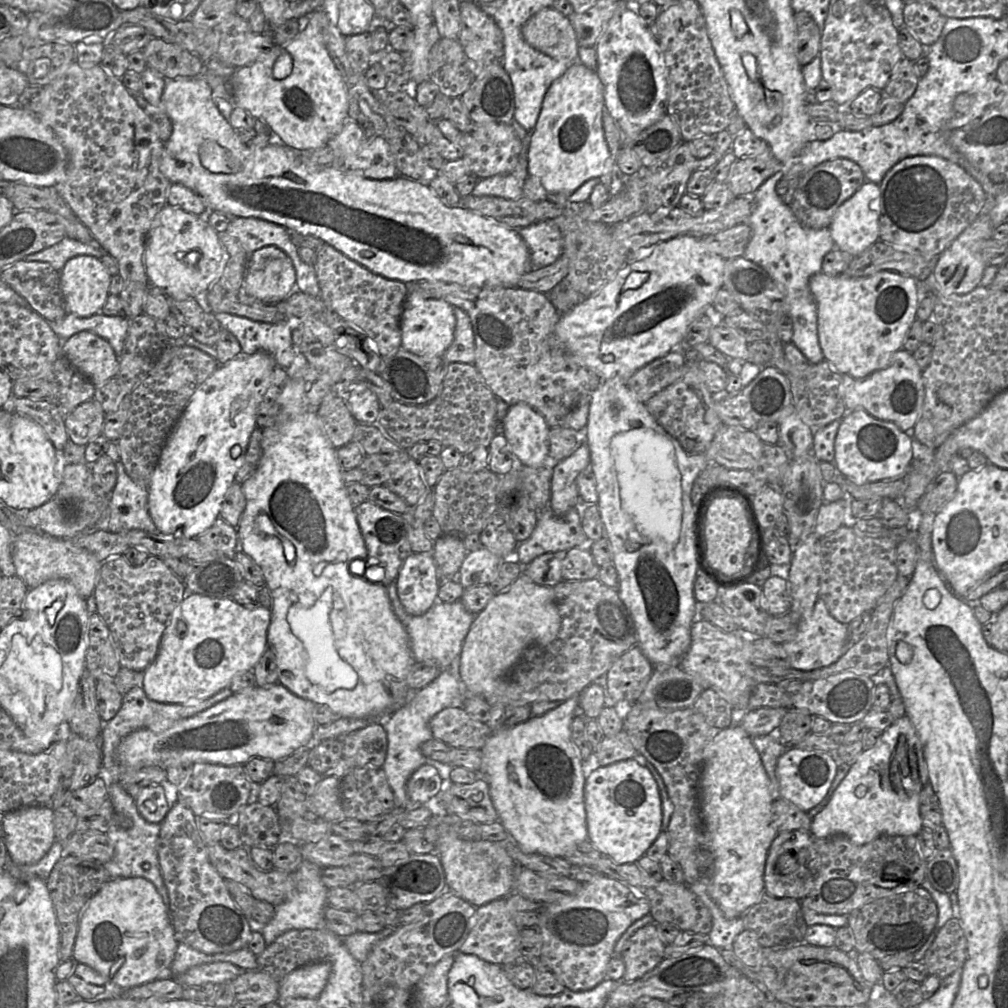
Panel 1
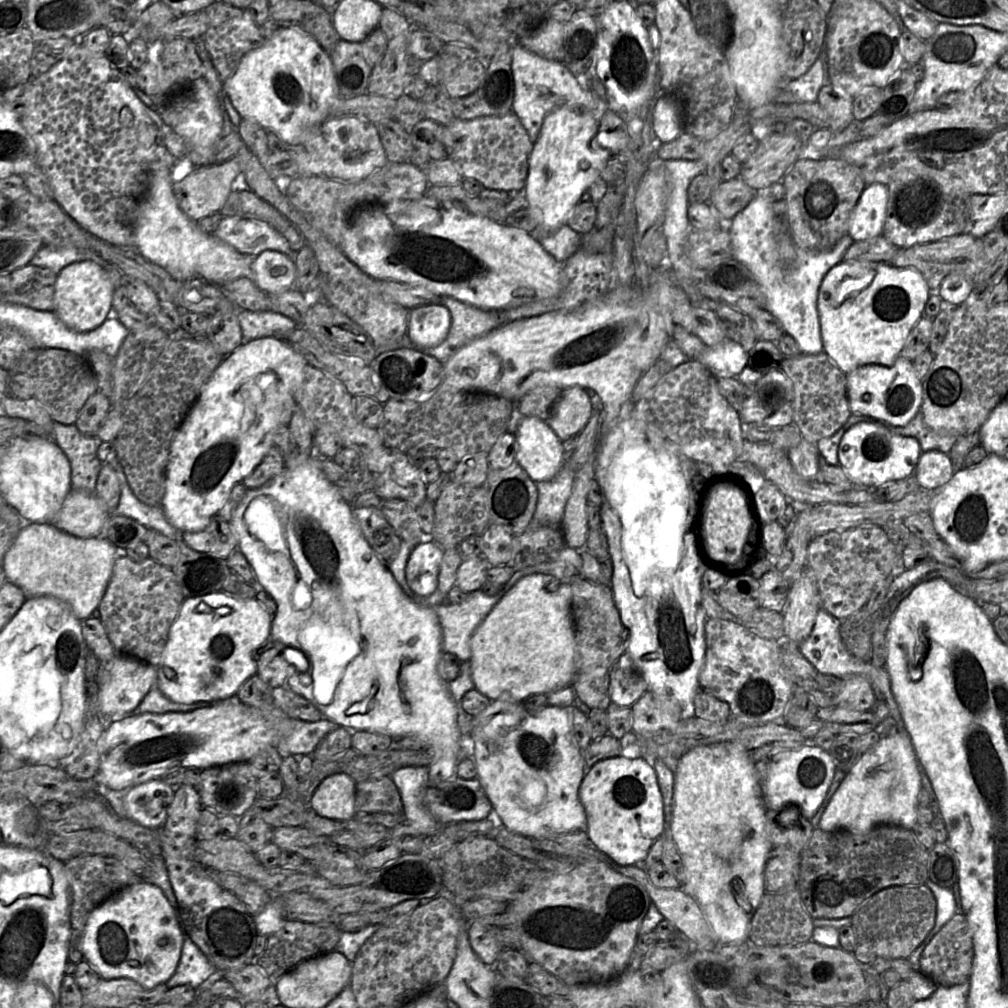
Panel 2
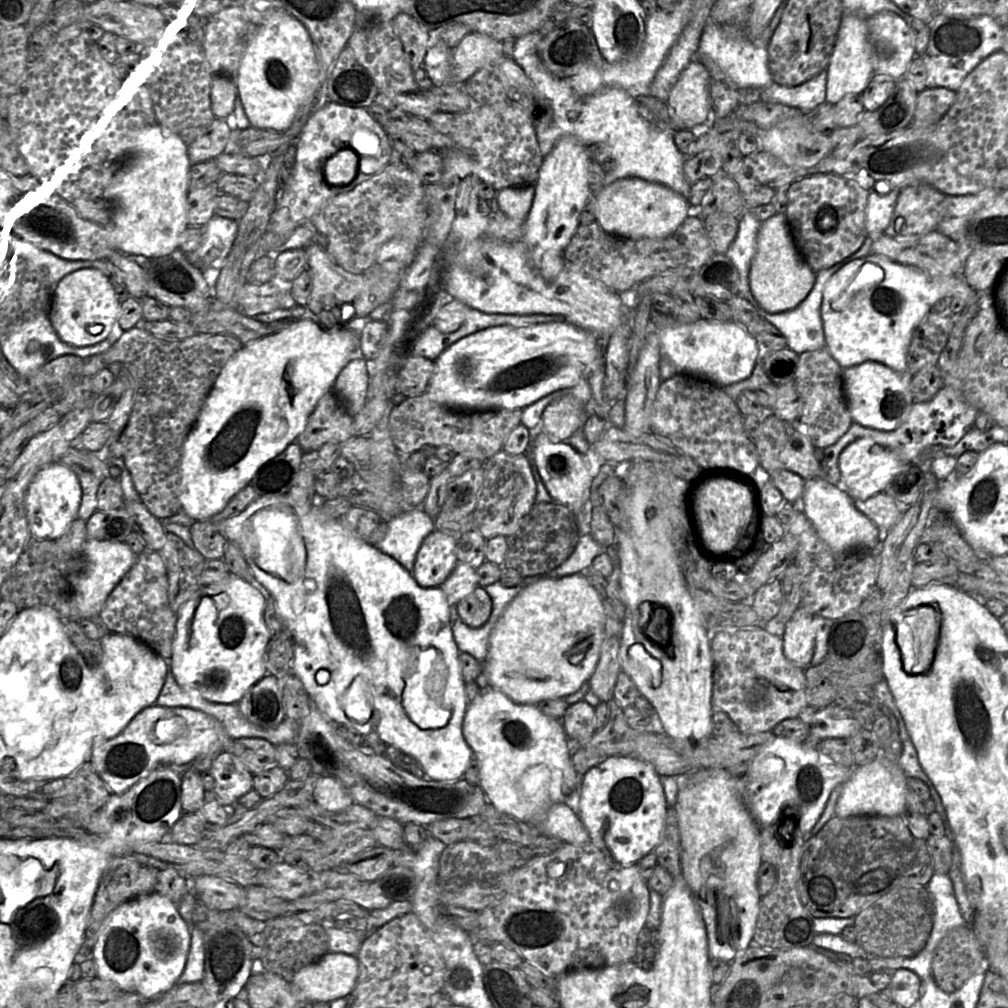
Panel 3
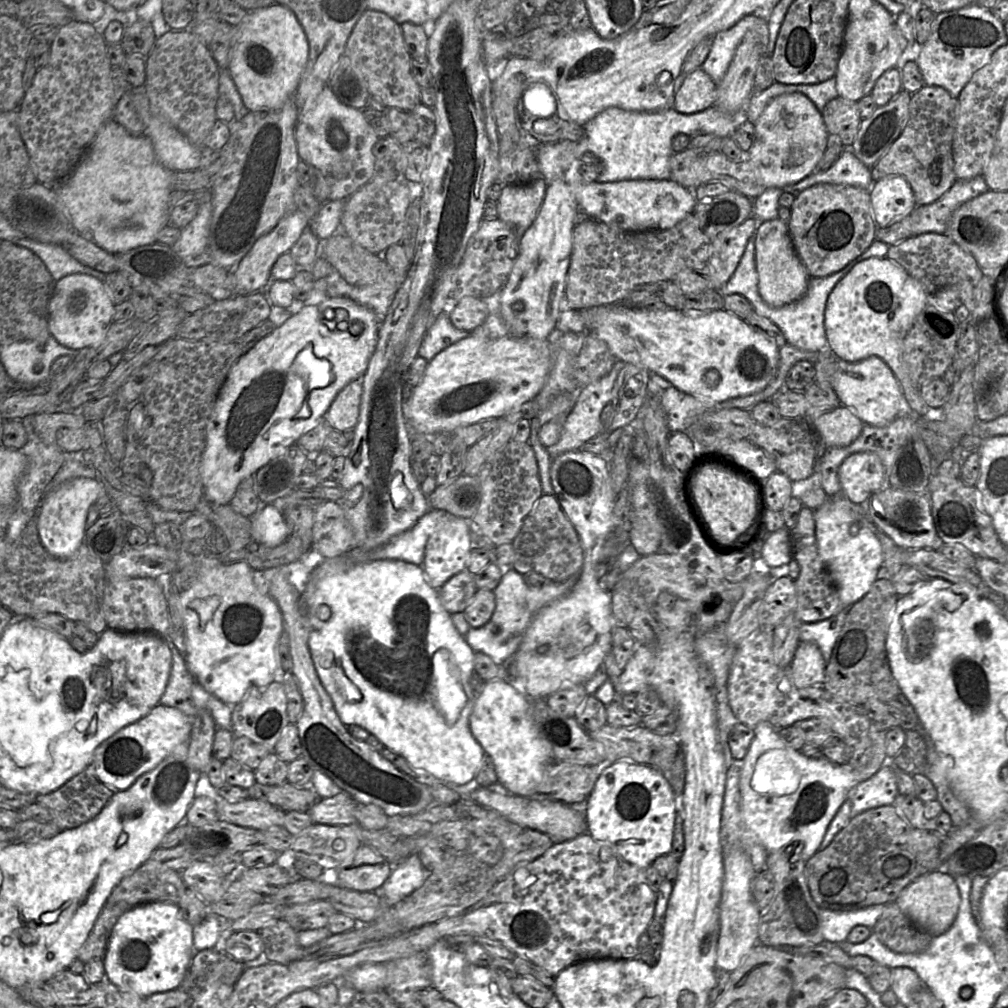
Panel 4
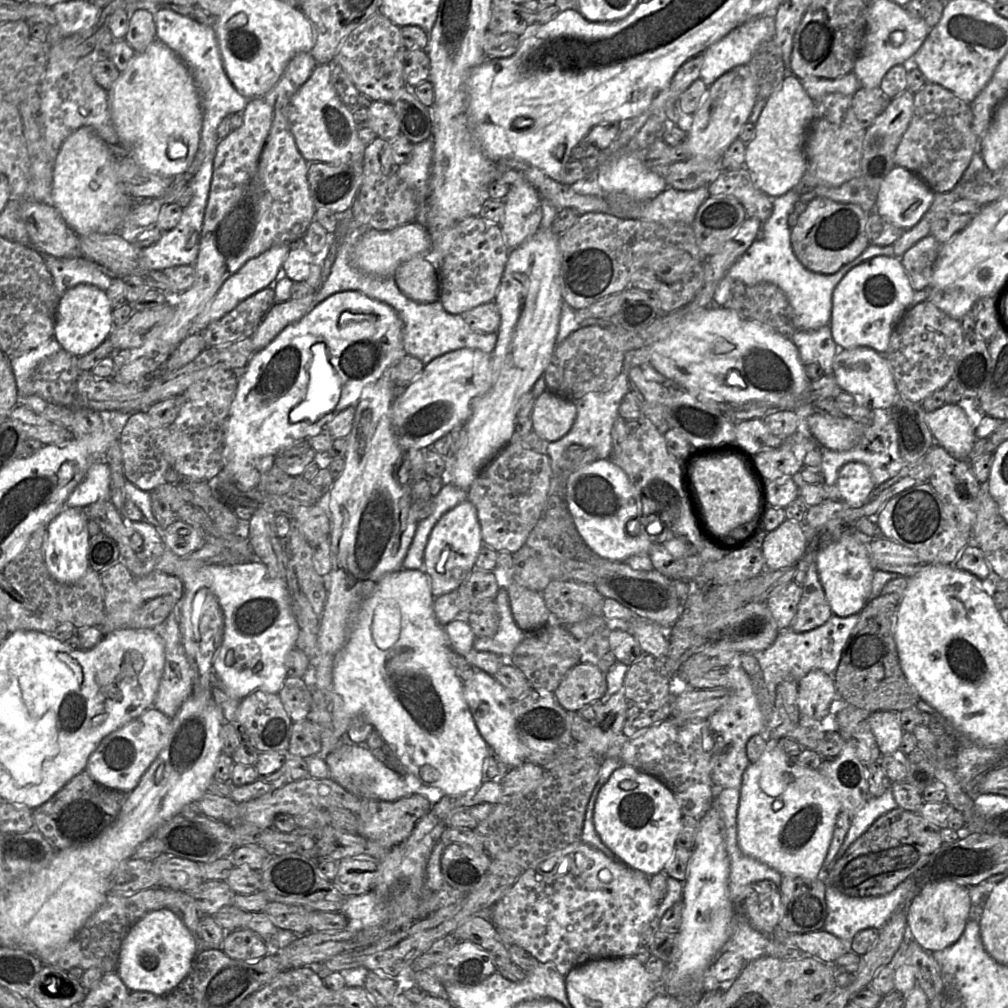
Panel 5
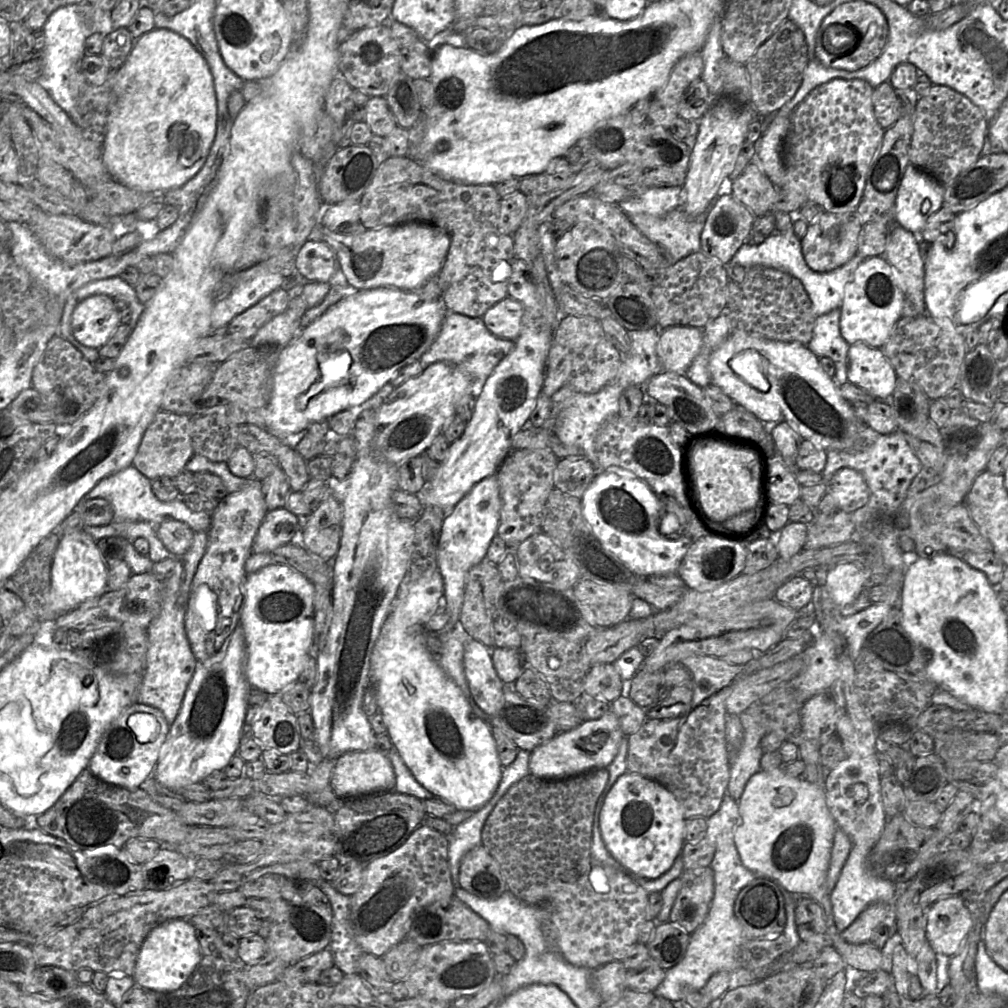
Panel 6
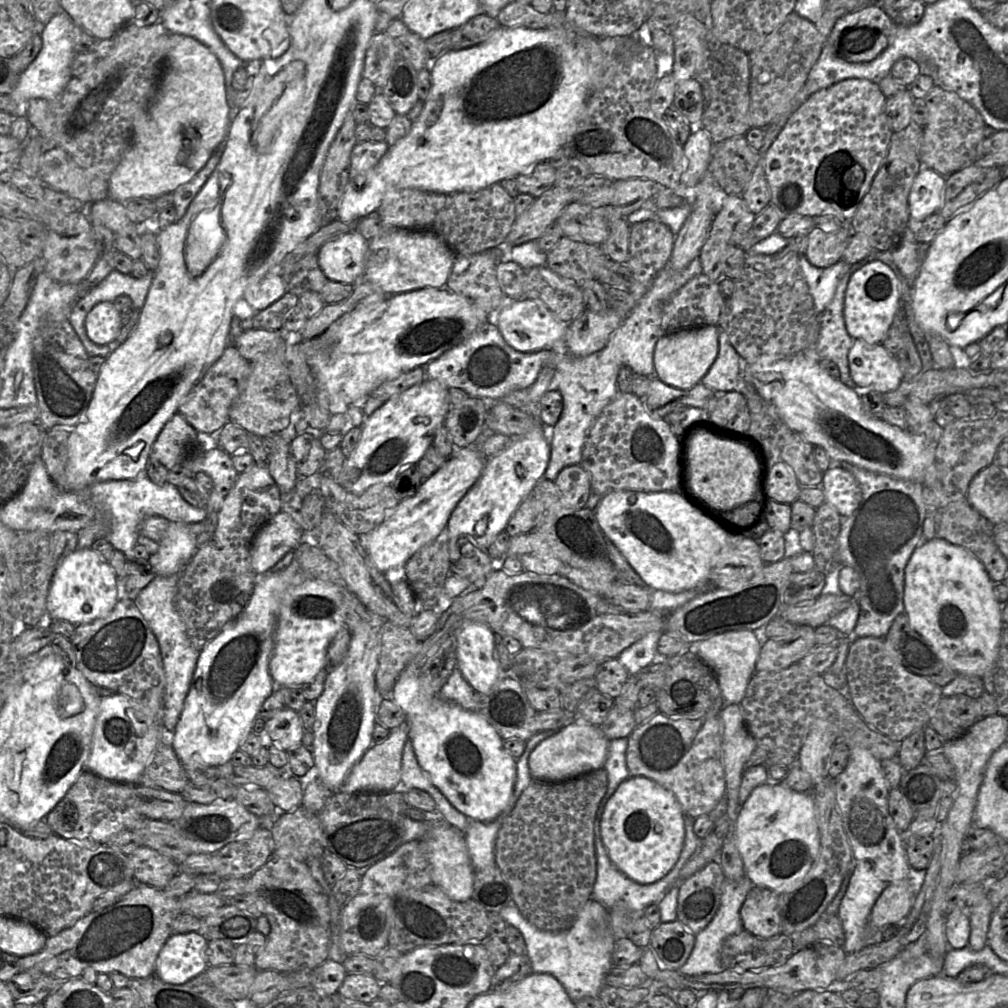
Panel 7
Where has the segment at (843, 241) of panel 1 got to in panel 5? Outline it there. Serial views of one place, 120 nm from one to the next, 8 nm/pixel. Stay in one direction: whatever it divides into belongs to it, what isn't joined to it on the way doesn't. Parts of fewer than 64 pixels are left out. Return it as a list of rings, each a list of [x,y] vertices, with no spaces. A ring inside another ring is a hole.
[[[895,166],[879,188],[875,212],[885,221],[907,230],[922,219],[935,195],[919,176]]]

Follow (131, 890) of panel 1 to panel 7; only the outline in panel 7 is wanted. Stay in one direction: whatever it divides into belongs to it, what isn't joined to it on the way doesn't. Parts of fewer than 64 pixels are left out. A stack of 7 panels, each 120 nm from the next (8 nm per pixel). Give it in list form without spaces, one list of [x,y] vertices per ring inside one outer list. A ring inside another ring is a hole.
[[[199,932],[172,933],[159,952],[154,975],[168,984],[180,985],[187,983],[208,969],[207,947],[208,940]]]

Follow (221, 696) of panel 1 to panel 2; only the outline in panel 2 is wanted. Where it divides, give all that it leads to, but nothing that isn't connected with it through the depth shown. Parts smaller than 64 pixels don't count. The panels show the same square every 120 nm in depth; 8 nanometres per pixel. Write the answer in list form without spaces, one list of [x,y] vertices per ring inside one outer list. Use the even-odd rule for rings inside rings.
[[[153,686],[132,714],[164,714],[168,712],[185,713],[204,708],[212,708],[214,706],[219,706],[222,704],[240,703],[241,701],[236,695],[227,699],[209,702],[199,701],[191,704],[178,703],[168,699],[156,686]]]

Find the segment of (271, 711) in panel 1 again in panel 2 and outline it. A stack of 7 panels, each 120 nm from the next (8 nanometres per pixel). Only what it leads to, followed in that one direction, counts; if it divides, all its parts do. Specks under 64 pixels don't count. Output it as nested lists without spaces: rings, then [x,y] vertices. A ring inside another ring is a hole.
[[[242,702],[185,713],[130,714],[121,720],[113,721],[101,736],[98,742],[100,767],[93,779],[99,785],[104,785],[114,791],[128,791],[174,771],[204,770],[213,766],[247,762],[264,748],[274,745],[274,731],[267,726],[261,711]]]

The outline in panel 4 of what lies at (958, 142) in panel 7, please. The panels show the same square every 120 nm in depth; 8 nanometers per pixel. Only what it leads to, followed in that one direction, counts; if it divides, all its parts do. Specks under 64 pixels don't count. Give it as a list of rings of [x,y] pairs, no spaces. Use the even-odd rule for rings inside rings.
[[[924,85],[913,93],[905,128],[872,167],[873,181],[898,175],[909,183],[917,205],[937,200],[957,180],[952,152],[956,119],[957,99],[943,87]]]

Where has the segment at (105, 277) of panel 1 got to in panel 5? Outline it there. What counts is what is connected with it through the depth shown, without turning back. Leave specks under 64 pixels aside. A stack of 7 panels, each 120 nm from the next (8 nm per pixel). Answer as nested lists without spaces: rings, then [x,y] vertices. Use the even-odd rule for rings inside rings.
[[[78,284],[59,298],[53,337],[69,353],[78,357],[90,353],[108,339],[113,328],[113,308],[106,291],[93,285]]]

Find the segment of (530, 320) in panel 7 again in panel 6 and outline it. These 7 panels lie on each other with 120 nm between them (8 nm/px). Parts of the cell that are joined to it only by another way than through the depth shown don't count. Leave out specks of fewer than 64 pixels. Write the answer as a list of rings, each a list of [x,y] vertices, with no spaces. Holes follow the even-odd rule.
[[[506,297],[482,316],[486,328],[495,337],[515,341],[522,330],[525,309],[517,300]]]

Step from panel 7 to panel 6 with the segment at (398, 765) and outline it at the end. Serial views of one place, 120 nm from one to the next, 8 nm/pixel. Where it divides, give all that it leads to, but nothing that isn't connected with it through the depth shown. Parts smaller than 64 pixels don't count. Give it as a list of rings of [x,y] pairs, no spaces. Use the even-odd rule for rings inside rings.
[[[348,752],[336,760],[331,788],[340,799],[388,792],[394,787],[395,772],[385,752]]]

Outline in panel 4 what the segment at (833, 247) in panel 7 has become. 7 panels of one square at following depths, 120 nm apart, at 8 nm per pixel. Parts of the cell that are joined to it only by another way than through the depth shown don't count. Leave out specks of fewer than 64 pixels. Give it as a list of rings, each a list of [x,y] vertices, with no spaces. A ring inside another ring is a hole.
[[[816,184],[799,193],[791,206],[789,233],[809,277],[827,277],[865,252],[876,239],[870,191],[837,184]]]

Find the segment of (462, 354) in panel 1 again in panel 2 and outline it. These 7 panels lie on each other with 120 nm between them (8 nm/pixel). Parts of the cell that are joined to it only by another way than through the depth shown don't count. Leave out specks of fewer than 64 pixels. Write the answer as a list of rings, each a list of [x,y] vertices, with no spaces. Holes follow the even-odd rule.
[[[441,298],[451,313],[451,327],[444,341],[423,350],[441,363],[445,363],[460,348],[472,340],[505,324],[497,311],[482,310],[454,298]]]

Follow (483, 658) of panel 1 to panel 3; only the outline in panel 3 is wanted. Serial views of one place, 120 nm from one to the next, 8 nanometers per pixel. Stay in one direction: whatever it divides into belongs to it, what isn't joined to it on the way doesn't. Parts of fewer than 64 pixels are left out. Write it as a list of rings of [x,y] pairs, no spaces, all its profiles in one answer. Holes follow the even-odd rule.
[[[582,572],[562,578],[541,579],[528,585],[507,606],[491,631],[488,654],[483,662],[483,670],[486,671],[486,677],[488,678],[490,687],[502,691],[517,703],[529,705],[538,705],[546,699],[565,698],[570,694],[575,693],[583,684],[588,682],[595,670],[603,642],[606,639],[605,624],[606,615],[604,600],[599,596],[588,578]]]

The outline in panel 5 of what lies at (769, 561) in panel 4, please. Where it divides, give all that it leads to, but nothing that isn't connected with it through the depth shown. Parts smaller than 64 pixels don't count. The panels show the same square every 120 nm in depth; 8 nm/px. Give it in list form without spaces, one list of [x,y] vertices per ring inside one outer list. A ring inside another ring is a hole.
[[[786,519],[775,530],[767,532],[762,546],[765,569],[778,570],[794,567],[806,551],[804,524]]]

